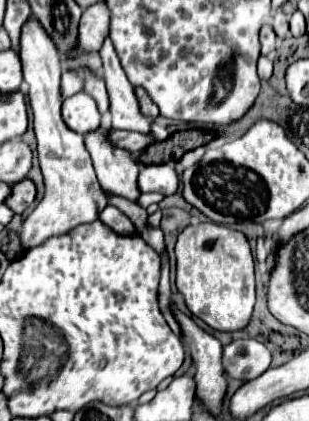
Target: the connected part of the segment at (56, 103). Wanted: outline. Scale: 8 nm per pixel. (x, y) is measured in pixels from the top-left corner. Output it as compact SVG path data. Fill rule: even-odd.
M27 20L21 30L21 64L23 76L29 86L29 104L35 116L35 134L37 134L37 152L39 164L45 178L45 198L35 206L27 216L21 228L23 248L35 248L51 236L59 236L75 228L77 224L93 222L99 218L99 212L107 206L107 196L101 190L91 156L85 148L83 136L71 132L61 118L61 58L47 36L47 32L37 24L37 20ZM71 190L71 194L69 194Z

